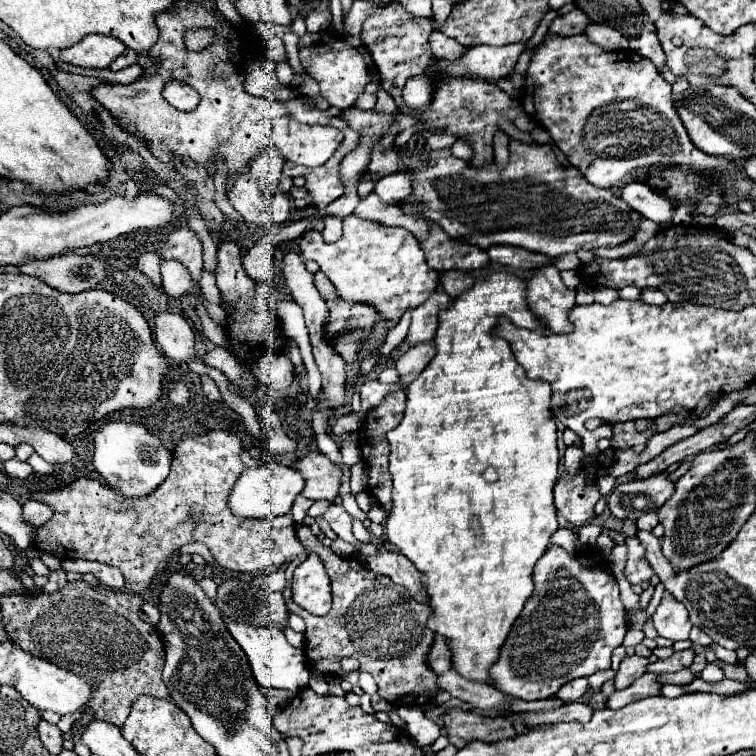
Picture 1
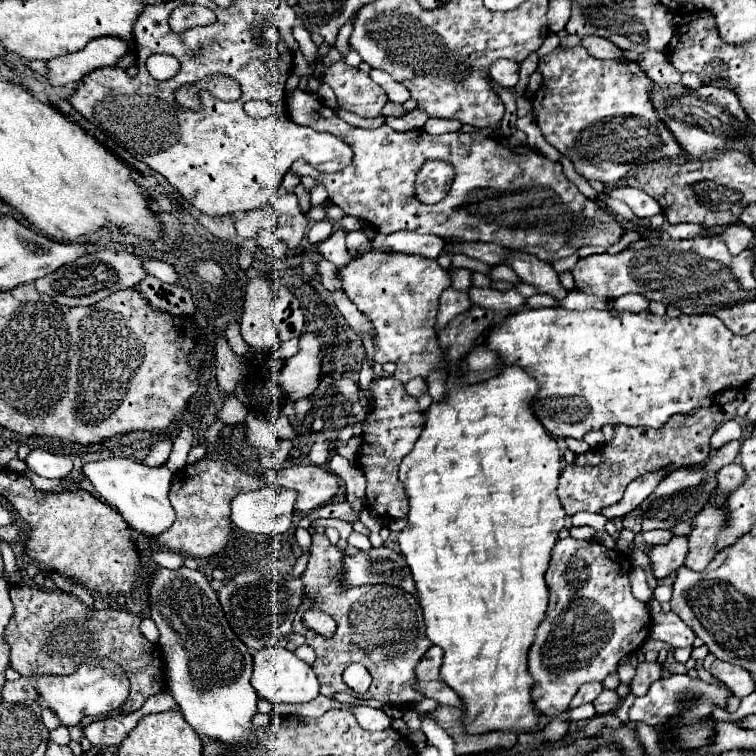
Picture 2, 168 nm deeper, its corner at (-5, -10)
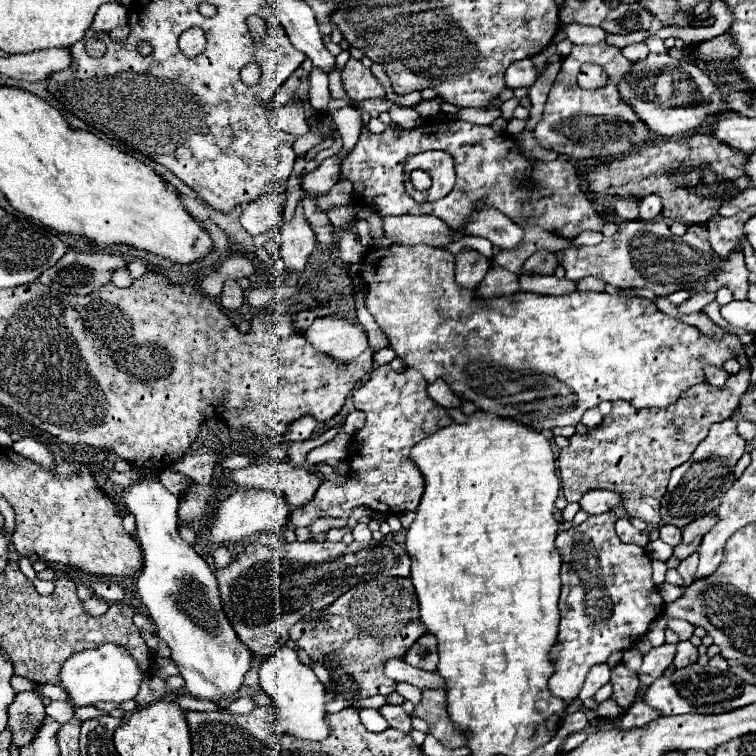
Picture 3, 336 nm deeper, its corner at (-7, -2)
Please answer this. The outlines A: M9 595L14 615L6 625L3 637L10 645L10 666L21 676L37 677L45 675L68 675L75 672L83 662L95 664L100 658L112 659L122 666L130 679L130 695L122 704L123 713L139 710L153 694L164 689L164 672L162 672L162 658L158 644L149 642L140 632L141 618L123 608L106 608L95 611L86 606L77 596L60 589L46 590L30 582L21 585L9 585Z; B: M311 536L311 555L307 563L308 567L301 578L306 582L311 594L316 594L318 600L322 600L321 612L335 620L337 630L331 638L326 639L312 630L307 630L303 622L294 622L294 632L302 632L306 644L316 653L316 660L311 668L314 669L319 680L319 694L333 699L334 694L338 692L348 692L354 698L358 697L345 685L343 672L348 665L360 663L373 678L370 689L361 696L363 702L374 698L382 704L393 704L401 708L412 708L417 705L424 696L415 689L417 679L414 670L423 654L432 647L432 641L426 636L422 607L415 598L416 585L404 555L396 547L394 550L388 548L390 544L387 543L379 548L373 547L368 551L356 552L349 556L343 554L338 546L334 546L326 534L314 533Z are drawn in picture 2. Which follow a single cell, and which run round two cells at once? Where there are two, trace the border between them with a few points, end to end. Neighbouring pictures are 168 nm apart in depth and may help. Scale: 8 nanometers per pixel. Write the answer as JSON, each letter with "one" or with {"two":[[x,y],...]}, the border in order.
{"A":"one","B":{"two":[[342,553],[337,578],[345,588],[365,584],[388,584],[401,587],[414,595]]}}

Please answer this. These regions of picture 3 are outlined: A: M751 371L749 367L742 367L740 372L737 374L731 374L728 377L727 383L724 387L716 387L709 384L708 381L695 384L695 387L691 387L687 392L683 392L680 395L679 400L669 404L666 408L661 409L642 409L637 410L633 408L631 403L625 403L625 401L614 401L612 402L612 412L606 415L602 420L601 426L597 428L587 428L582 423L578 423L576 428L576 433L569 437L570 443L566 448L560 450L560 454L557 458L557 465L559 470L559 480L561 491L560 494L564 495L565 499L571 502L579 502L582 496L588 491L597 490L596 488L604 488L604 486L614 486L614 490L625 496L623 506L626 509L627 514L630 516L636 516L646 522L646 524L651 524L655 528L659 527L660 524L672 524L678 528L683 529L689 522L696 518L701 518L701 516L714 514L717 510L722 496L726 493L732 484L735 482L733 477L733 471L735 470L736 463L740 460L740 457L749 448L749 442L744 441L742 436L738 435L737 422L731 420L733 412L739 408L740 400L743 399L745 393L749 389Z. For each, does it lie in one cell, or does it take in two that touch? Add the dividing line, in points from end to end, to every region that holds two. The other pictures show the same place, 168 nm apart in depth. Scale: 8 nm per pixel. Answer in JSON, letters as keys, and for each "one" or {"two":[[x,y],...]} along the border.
{"A":{"two":[[729,419],[726,418],[715,423],[691,455],[670,472],[658,510],[661,523]]}}

